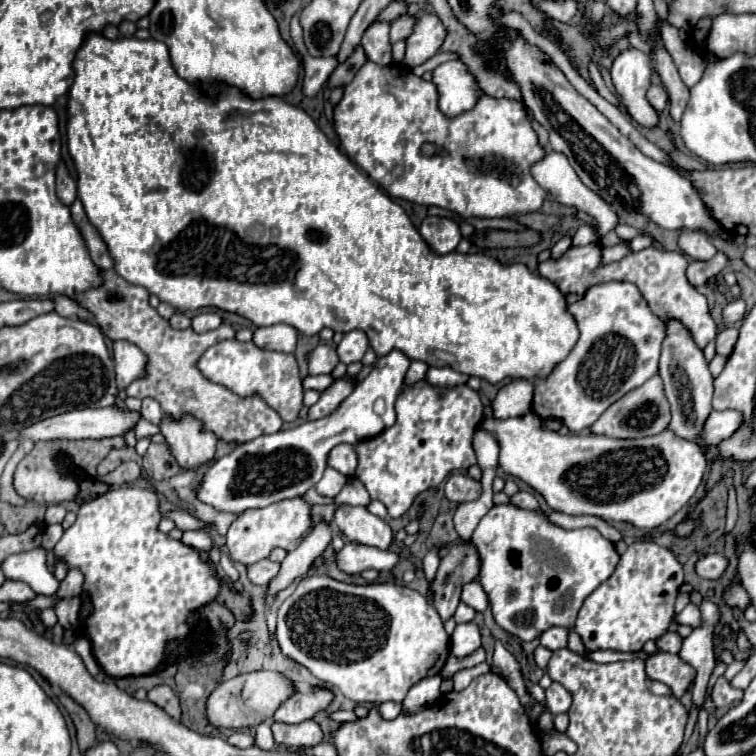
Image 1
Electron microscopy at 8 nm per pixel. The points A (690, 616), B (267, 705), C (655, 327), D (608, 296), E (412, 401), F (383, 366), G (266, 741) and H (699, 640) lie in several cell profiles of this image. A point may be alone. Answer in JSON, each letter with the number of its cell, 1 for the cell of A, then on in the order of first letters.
{"A":1,"B":2,"C":3,"D":3,"E":4,"F":5,"G":6,"H":7}

